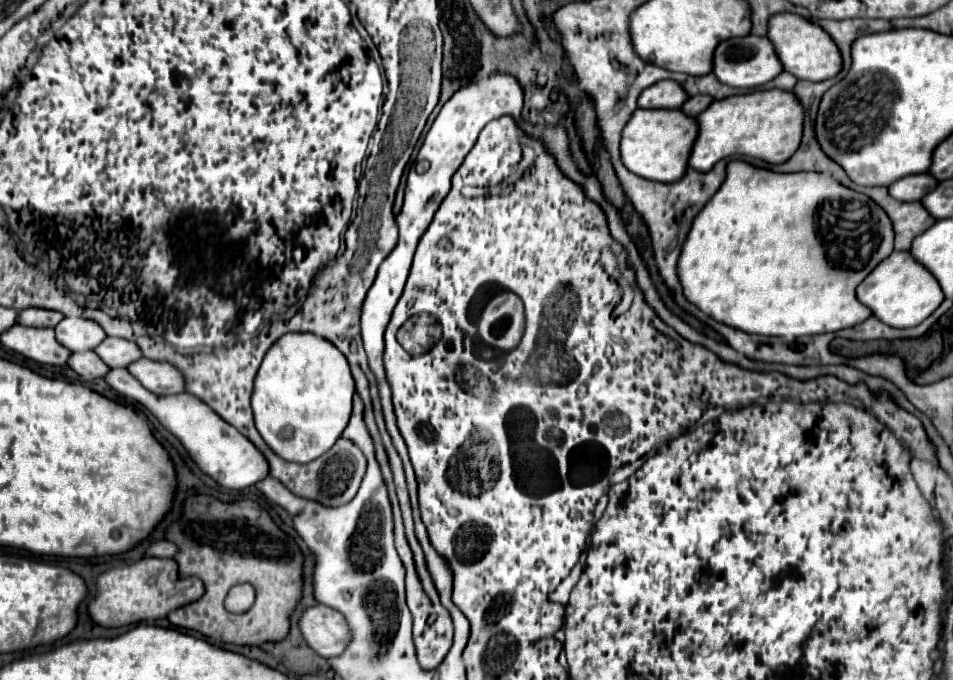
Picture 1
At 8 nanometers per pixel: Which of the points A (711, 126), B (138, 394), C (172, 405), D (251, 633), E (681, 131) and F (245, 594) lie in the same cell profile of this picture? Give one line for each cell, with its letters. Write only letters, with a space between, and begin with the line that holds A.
A
B C
D
E
F

